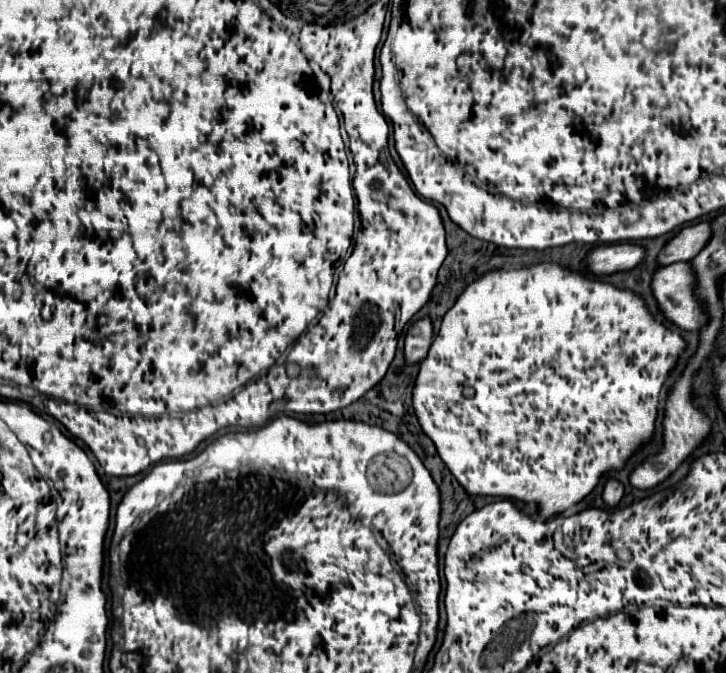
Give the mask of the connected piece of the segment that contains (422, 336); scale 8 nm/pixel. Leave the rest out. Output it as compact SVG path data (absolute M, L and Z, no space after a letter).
M422 317L408 327L408 333L406 333L406 361L408 363L418 363L426 357L432 343L432 335L434 335L434 327L430 317Z

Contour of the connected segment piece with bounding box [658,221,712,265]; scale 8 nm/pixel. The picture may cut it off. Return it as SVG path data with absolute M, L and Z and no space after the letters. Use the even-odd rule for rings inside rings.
M702 221L698 225L682 229L658 255L658 261L662 265L670 265L676 261L692 261L704 247L706 241L710 241L710 223Z

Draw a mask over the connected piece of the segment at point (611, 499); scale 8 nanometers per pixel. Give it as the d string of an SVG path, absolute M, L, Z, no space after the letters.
M610 479L610 481L606 481L606 485L604 485L604 501L606 501L606 505L608 507L618 507L618 503L622 501L622 495L624 495L624 487L622 487L622 483L618 483L618 481L614 481L614 479Z

